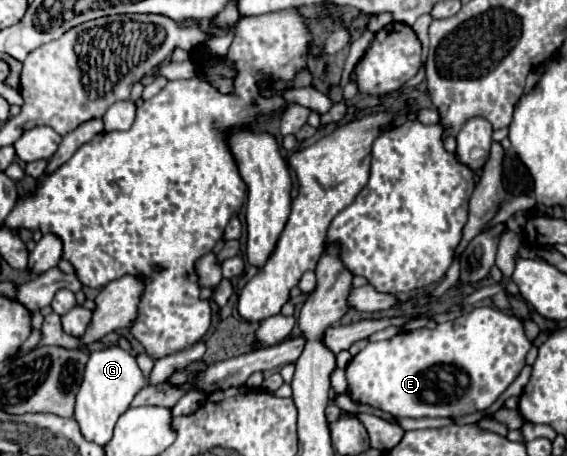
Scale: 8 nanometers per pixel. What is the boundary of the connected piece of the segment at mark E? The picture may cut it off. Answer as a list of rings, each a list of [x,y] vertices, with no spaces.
[[[478,307],[454,321],[438,323],[434,329],[416,329],[400,333],[386,341],[370,341],[346,367],[350,397],[382,409],[394,417],[462,417],[488,409],[508,389],[526,365],[526,353],[532,343],[524,335],[522,323],[508,313],[492,307]]]

